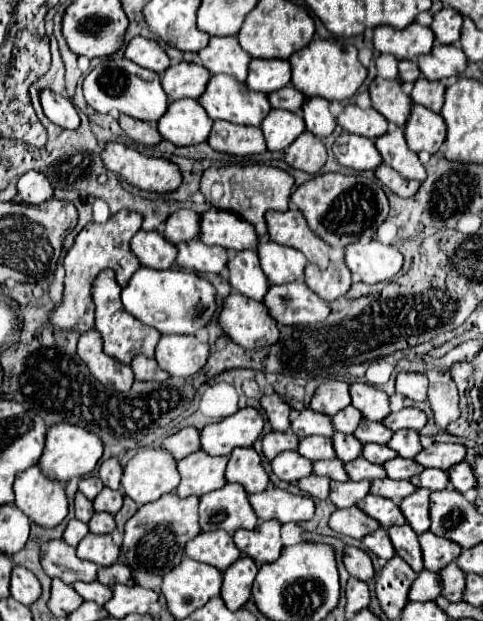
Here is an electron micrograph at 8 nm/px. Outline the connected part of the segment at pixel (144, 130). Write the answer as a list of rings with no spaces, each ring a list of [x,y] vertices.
[[[120,116],[120,126],[138,144],[154,146],[154,144],[158,144],[162,140],[162,136],[158,134],[158,128],[154,124],[150,124],[150,122],[134,120],[130,116]]]

